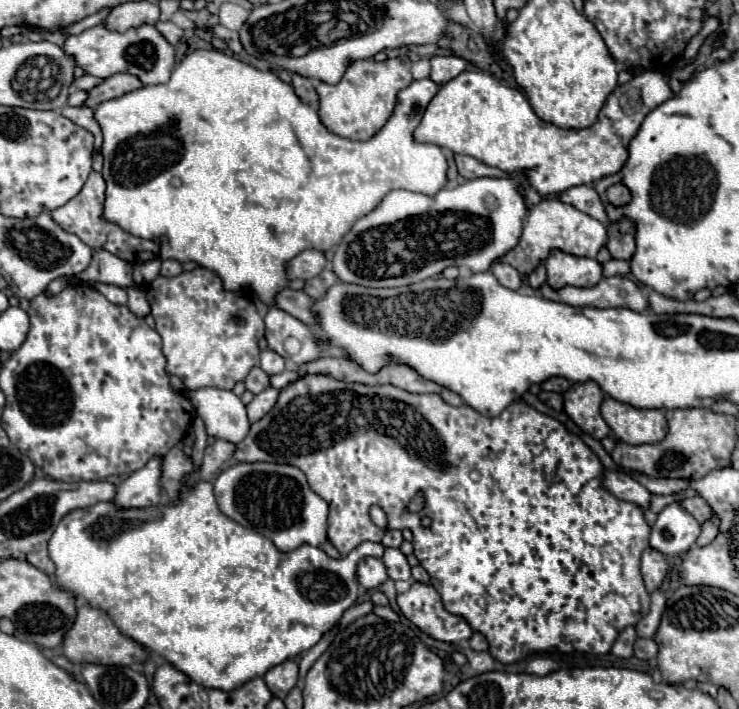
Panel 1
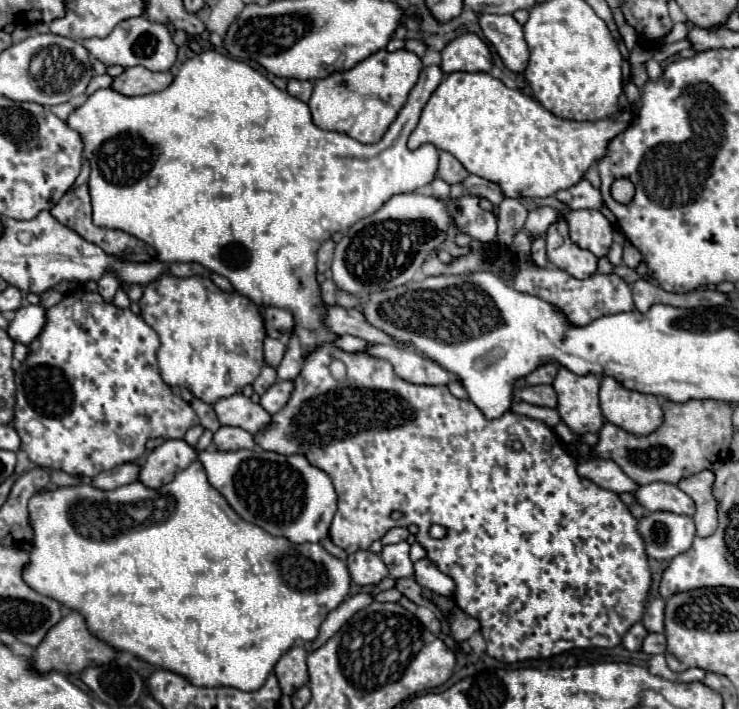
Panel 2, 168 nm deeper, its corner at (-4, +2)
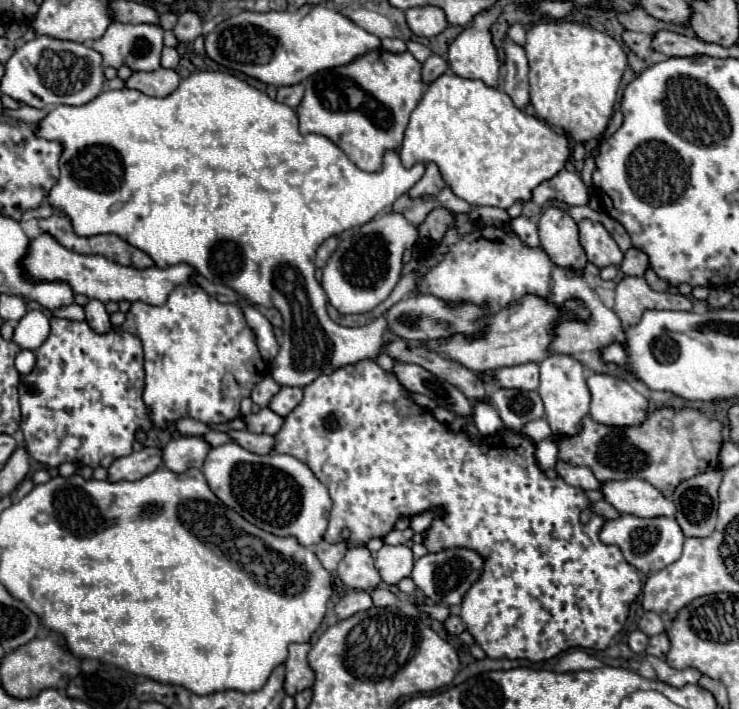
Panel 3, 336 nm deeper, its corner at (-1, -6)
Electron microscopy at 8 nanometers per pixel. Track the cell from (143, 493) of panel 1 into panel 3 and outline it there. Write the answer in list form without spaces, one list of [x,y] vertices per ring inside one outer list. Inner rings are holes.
[[[202,437],[172,439],[162,449],[162,465],[170,471],[184,473],[188,469],[202,469],[210,447]]]

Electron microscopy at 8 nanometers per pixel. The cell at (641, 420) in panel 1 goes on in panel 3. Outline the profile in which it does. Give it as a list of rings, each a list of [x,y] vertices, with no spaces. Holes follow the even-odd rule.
[[[614,375],[588,377],[592,393],[590,415],[602,425],[642,425],[648,417],[648,399],[626,379]]]

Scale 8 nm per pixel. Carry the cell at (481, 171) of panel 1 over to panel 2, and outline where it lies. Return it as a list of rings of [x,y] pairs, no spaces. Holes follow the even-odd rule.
[[[439,151],[439,169],[437,169],[437,177],[441,177],[445,183],[453,185],[463,181],[465,177],[469,177],[469,173],[463,169],[463,165],[447,151]]]

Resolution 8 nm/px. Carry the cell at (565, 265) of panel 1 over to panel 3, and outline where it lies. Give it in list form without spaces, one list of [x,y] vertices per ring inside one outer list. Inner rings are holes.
[[[548,207],[540,215],[538,223],[540,243],[550,261],[562,269],[582,273],[588,259],[578,243],[578,227],[574,219],[556,207]]]

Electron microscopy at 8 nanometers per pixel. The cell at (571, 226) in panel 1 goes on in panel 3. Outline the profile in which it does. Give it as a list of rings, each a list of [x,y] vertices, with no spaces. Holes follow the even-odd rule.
[[[582,219],[578,223],[580,231],[580,245],[586,251],[586,257],[590,263],[596,267],[606,267],[606,265],[620,265],[622,261],[622,251],[610,237],[610,233],[602,227],[602,223],[594,223],[590,219]]]

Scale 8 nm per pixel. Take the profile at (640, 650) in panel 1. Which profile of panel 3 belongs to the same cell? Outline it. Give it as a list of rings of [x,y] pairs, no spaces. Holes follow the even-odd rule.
[[[660,633],[660,635],[650,637],[648,647],[646,647],[646,655],[652,655],[652,657],[658,657],[658,659],[664,659],[666,653],[668,653],[668,649],[670,649],[670,641],[668,641],[666,633]]]

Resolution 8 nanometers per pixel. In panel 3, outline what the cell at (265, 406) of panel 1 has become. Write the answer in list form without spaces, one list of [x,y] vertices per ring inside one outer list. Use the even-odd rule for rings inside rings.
[[[282,387],[276,393],[276,397],[272,397],[268,407],[274,413],[278,413],[280,417],[286,417],[300,401],[302,401],[302,389],[298,389],[298,387]]]

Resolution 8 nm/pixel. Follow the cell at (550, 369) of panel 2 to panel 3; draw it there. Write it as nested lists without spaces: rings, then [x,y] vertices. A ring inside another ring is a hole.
[[[524,363],[514,367],[502,367],[496,371],[496,385],[506,389],[520,389],[520,391],[534,391],[540,385],[540,371],[536,363]]]

